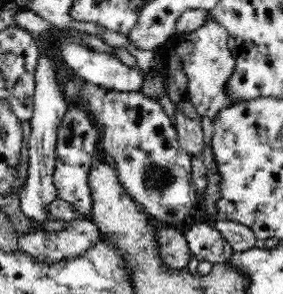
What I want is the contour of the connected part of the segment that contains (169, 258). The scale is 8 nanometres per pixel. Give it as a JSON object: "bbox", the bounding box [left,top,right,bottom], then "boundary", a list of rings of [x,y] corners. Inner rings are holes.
{"bbox":[153,222,193,272],"boundary":[[[155,222],[153,236],[157,240],[157,250],[165,268],[179,272],[189,266],[189,260],[193,258],[191,246],[185,240],[185,236],[179,230],[175,230],[175,226]]]}

